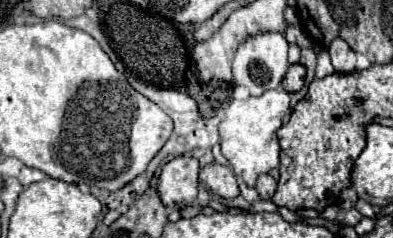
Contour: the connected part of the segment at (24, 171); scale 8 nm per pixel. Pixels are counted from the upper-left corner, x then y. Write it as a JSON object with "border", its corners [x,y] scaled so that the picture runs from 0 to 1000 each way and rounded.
{"border":[[[59,697],[59,706],[53,706],[53,731],[48,731],[48,765],[53,765],[59,782],[74,782],[74,773],[99,765],[99,756],[109,756],[109,748],[115,748],[115,731],[109,731],[104,714],[74,706],[74,697]]]}

